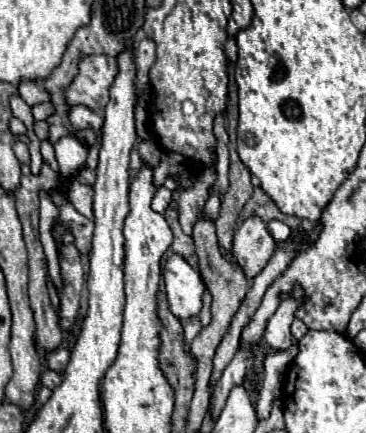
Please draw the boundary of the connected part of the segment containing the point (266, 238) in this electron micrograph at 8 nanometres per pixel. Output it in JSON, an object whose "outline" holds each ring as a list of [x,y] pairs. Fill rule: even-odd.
{"outline":[[[248,216],[240,222],[234,234],[234,256],[250,280],[270,260],[274,248],[276,240],[260,216]]]}

